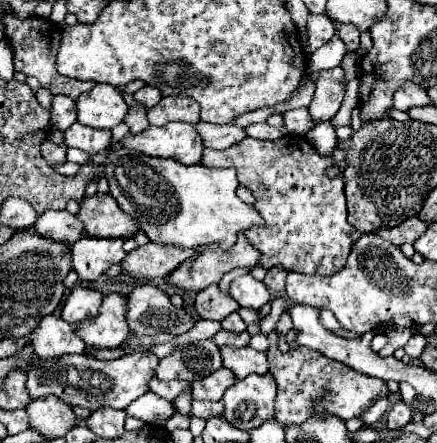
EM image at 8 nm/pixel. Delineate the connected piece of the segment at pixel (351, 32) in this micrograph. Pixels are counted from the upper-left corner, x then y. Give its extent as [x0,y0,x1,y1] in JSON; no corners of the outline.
[339,23,359,51]

